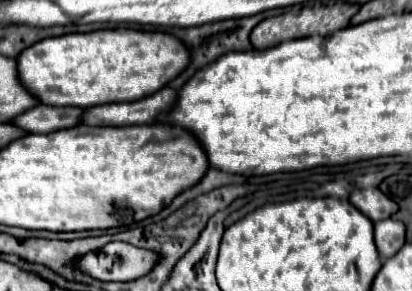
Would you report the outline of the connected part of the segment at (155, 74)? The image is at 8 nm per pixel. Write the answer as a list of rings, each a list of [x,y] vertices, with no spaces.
[[[116,28],[44,38],[16,56],[16,70],[24,90],[40,104],[90,108],[150,96],[178,76],[188,60],[186,46],[170,34]]]

